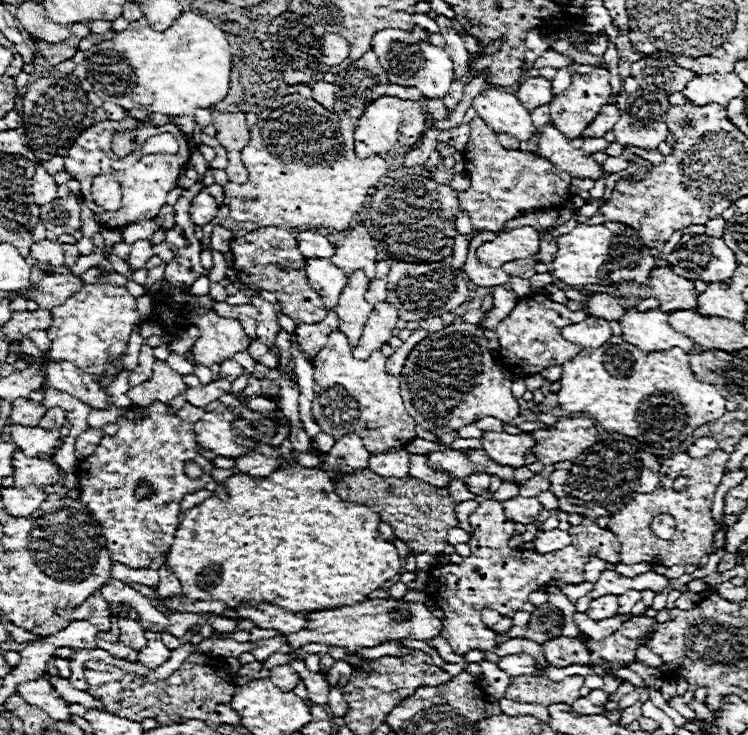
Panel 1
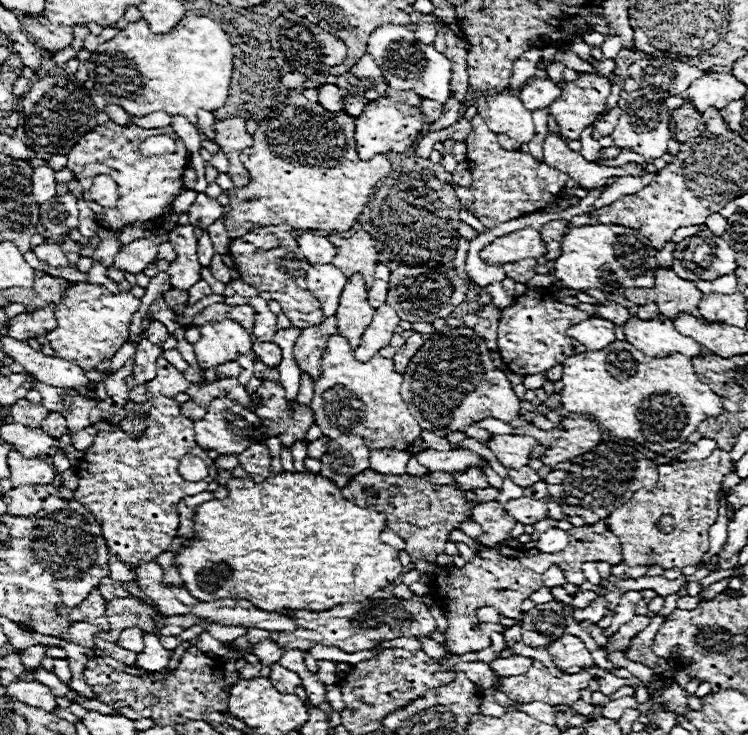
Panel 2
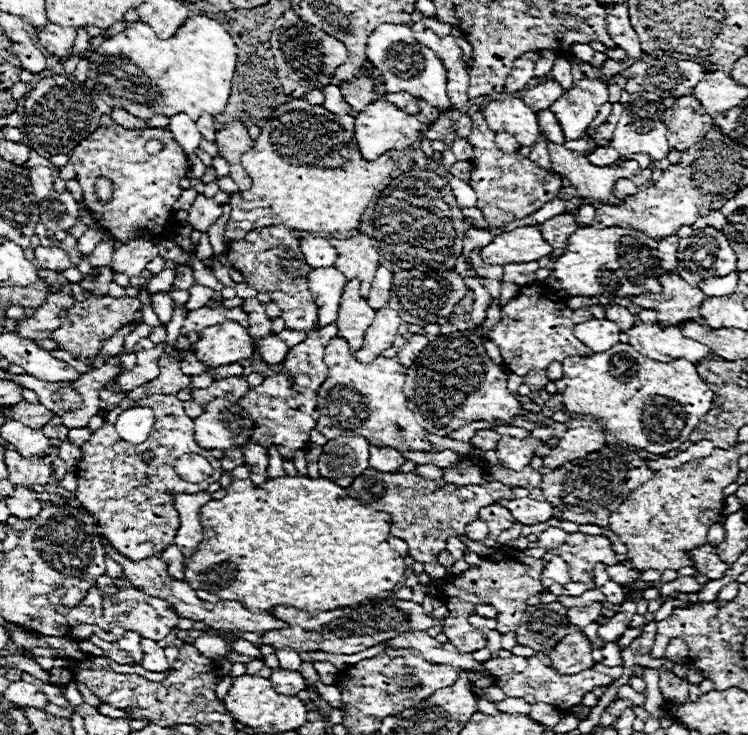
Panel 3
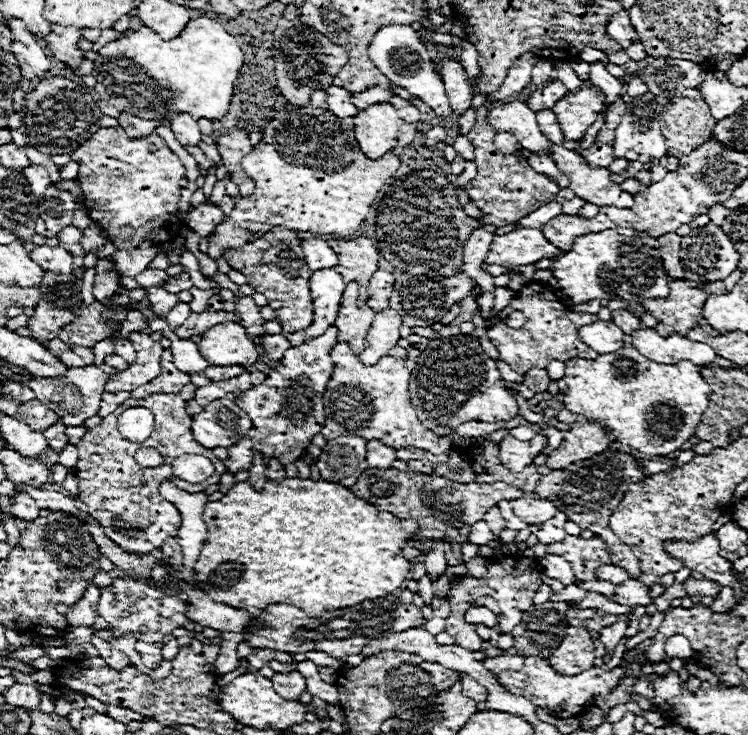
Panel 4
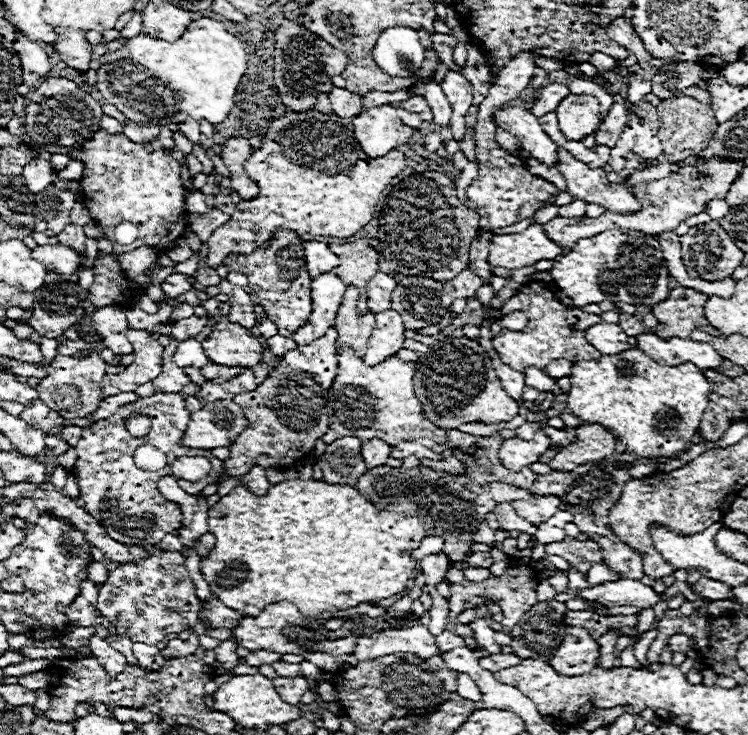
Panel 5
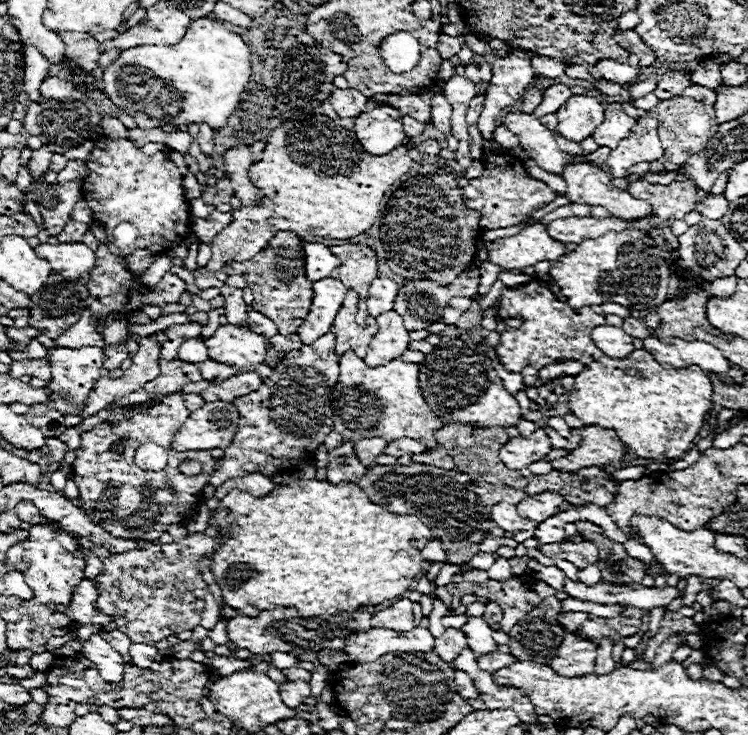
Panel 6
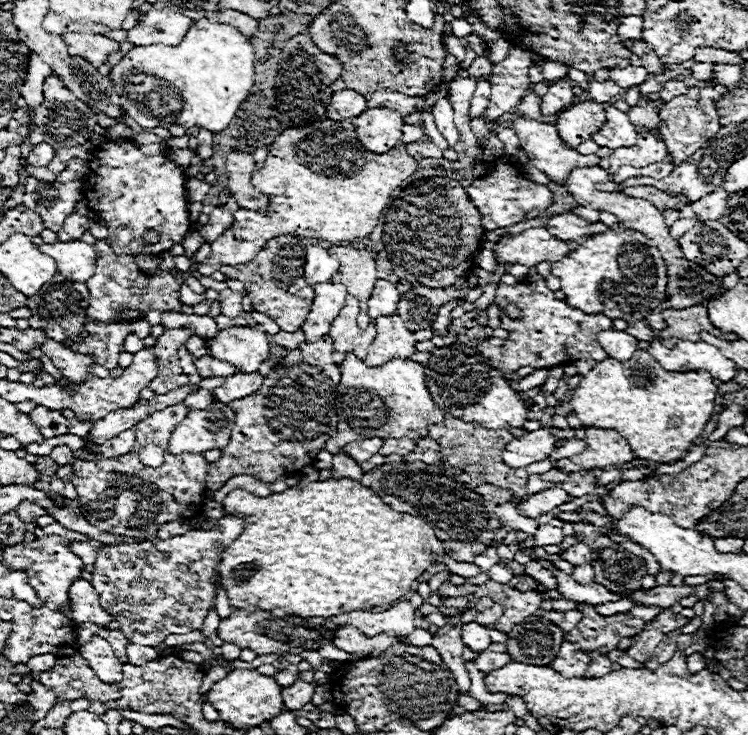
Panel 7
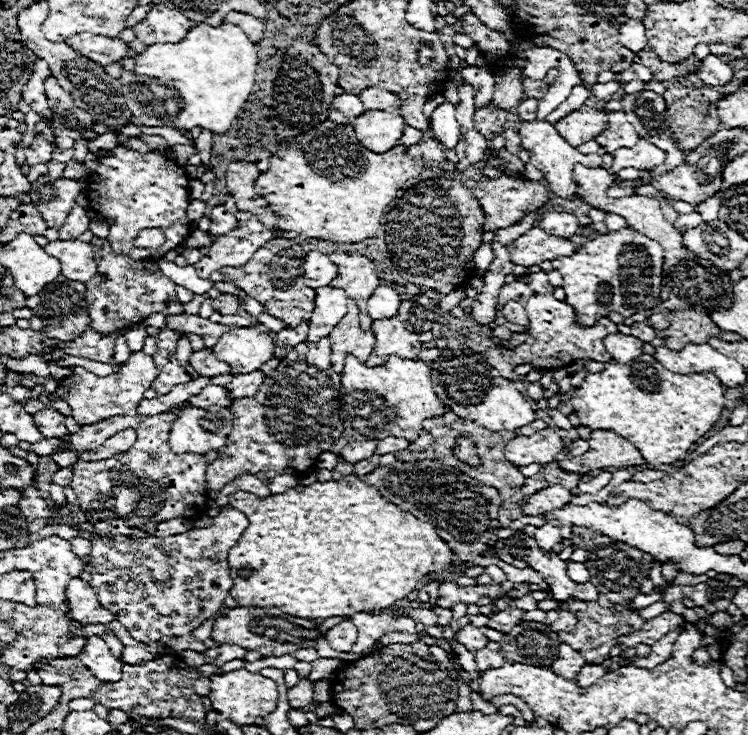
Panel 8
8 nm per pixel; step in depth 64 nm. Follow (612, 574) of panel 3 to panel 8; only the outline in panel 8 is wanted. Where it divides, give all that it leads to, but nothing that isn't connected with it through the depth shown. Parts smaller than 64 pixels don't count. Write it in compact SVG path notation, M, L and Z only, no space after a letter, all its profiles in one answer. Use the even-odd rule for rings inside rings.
M568 562L568 576L576 582L588 582L590 580L590 572L582 562Z

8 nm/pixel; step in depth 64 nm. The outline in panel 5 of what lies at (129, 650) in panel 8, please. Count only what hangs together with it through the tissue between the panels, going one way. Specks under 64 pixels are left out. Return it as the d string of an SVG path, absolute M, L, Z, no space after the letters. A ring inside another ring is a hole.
M134 644L134 656L138 660L138 664L142 668L150 668L154 664L154 656L158 654L160 650L156 646L146 646L146 644Z

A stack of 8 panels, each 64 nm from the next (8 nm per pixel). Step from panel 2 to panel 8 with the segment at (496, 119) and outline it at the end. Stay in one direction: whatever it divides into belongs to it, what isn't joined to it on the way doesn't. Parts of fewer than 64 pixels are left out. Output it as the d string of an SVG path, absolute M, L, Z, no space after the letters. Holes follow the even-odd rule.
M538 120L522 122L520 136L522 136L522 148L534 154L534 160L530 160L530 164L534 164L540 172L544 172L542 176L548 180L550 190L560 198L568 198L568 200L578 198L578 184L574 184L574 174L572 174L574 164L588 164L592 168L602 168L602 156L600 154L582 154L582 152L578 152L546 120L542 120L542 122L538 122Z

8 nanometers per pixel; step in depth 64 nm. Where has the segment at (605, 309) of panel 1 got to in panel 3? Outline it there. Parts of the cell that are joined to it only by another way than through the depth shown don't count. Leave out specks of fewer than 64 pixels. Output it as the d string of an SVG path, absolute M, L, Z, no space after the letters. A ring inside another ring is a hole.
M612 306L612 308L606 308L606 318L616 322L618 328L622 332L628 332L628 328L632 328L632 324L636 324L636 318L634 314L630 314L624 306Z

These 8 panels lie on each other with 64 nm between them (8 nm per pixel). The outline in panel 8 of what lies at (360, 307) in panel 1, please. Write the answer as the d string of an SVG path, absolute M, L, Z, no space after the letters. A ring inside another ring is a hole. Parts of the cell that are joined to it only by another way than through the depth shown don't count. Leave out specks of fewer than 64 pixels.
M348 300L346 316L340 320L340 324L336 324L336 328L330 334L332 370L338 374L344 368L346 354L354 354L364 364L368 360L368 356L372 354L372 348L376 344L376 338L372 332L368 332L368 334L362 332L356 312L358 312L358 308L356 308L354 300Z

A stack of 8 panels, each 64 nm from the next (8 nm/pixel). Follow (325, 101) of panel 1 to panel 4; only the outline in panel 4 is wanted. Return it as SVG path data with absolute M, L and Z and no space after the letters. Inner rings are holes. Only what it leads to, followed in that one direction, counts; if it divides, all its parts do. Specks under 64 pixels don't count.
M330 86L326 90L328 94L328 110L332 114L336 114L338 118L346 118L346 116L356 116L358 110L352 104L352 94L346 88L338 88L338 86Z

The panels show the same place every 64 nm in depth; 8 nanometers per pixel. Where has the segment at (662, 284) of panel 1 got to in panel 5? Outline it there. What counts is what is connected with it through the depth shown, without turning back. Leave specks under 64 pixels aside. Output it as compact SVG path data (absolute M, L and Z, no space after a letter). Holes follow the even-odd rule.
M674 288L666 300L652 306L652 314L658 318L658 322L668 326L656 328L656 336L688 336L692 328L704 328L704 332L720 336L720 332L712 328L704 316L706 300L706 294L696 292L692 288Z

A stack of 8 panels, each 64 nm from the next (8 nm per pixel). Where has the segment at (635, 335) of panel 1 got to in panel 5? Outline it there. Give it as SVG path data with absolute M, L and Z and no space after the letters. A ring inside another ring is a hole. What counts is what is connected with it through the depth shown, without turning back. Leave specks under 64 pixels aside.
M652 332L636 336L638 348L646 352L658 364L684 364L692 362L700 370L720 370L724 358L706 342L696 342L690 338L670 338L662 340Z

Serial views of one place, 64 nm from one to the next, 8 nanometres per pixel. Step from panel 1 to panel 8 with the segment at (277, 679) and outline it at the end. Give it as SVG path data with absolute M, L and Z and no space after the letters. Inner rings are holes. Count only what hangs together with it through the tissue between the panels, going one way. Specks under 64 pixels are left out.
M300 680L294 688L288 690L288 702L292 708L304 708L314 702L314 686L308 680Z

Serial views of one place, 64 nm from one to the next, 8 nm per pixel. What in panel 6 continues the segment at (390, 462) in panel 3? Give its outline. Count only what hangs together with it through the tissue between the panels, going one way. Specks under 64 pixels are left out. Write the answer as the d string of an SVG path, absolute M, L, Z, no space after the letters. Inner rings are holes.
M364 438L354 444L354 452L356 456L360 456L360 462L364 466L372 466L374 458L380 456L384 448L386 448L386 440L382 438Z

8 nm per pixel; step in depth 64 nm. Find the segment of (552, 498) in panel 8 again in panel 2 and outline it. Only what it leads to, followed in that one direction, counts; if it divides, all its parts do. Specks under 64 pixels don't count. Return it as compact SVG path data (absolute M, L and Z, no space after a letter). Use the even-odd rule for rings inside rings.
M528 496L508 500L504 504L504 508L520 524L536 524L536 522L544 520L546 514L548 514L548 506L546 506L544 500L534 500L534 498L528 498Z

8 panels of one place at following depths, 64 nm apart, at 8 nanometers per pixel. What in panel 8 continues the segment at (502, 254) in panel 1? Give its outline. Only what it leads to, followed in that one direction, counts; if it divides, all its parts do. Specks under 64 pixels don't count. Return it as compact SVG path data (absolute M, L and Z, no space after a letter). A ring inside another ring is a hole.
M534 226L526 234L516 238L508 246L508 252L514 264L530 268L534 264L542 264L544 260L558 260L562 256L570 256L572 252L576 252L576 244L566 238L546 234L542 228Z

